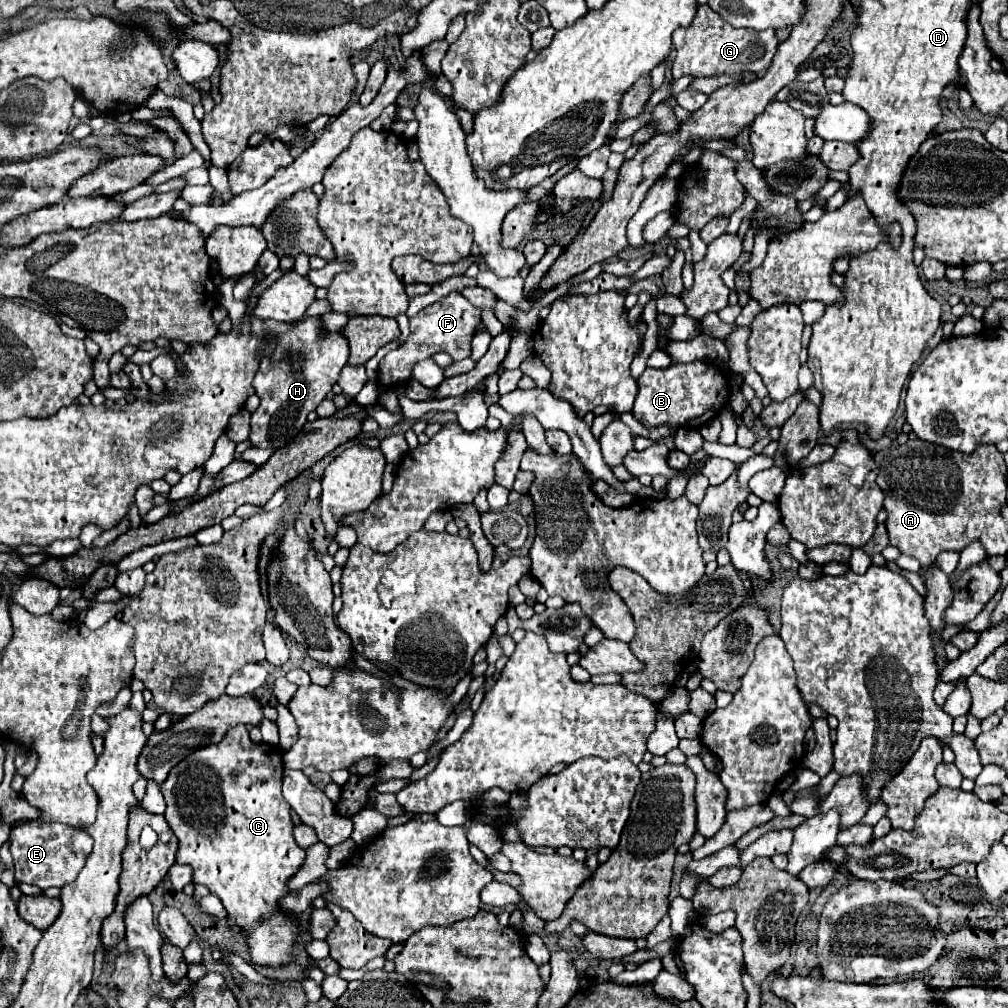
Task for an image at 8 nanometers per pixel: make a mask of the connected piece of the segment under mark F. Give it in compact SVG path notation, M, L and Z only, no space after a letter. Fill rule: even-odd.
M457 291L447 295L443 301L425 307L423 311L419 311L415 317L409 319L411 333L409 333L407 341L403 345L399 345L395 351L389 351L381 359L379 371L377 371L377 385L383 389L391 389L391 385L411 379L411 367L417 361L433 357L439 351L449 353L453 357L453 361L467 359L471 355L471 337L479 323L481 323L481 311L475 309L475 305L471 305Z

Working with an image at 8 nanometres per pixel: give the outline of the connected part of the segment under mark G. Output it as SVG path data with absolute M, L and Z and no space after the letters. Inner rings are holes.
M707 5L697 7L695 21L689 27L675 29L673 33L673 47L677 51L677 57L673 61L673 79L679 79L683 75L733 75L737 77L737 83L741 83L743 71L763 71L771 65L775 53L777 53L777 33L773 29L755 31L755 29L735 29L727 25L713 9Z

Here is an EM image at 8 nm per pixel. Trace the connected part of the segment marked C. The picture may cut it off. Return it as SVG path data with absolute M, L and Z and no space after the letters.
M237 725L229 729L221 743L201 745L181 759L161 783L167 801L165 819L179 839L175 861L193 869L193 881L207 885L227 909L229 921L247 933L251 959L255 965L281 967L291 961L291 949L297 937L295 917L279 909L279 899L289 893L289 877L303 865L305 851L293 839L291 807L281 795L283 755L281 749L267 743L253 743L249 729Z

